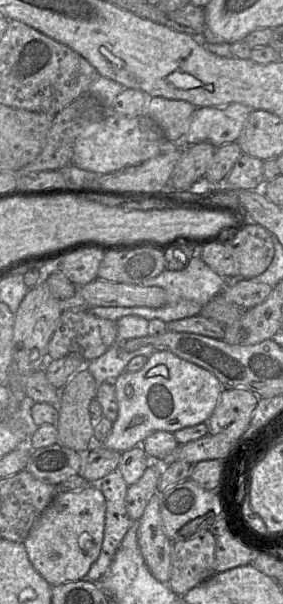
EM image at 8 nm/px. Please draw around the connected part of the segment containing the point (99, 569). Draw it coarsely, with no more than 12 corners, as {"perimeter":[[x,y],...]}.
{"perimeter":[[117,469],[97,486],[106,501],[104,537],[97,560],[82,579],[106,574],[133,523],[128,485]]}

